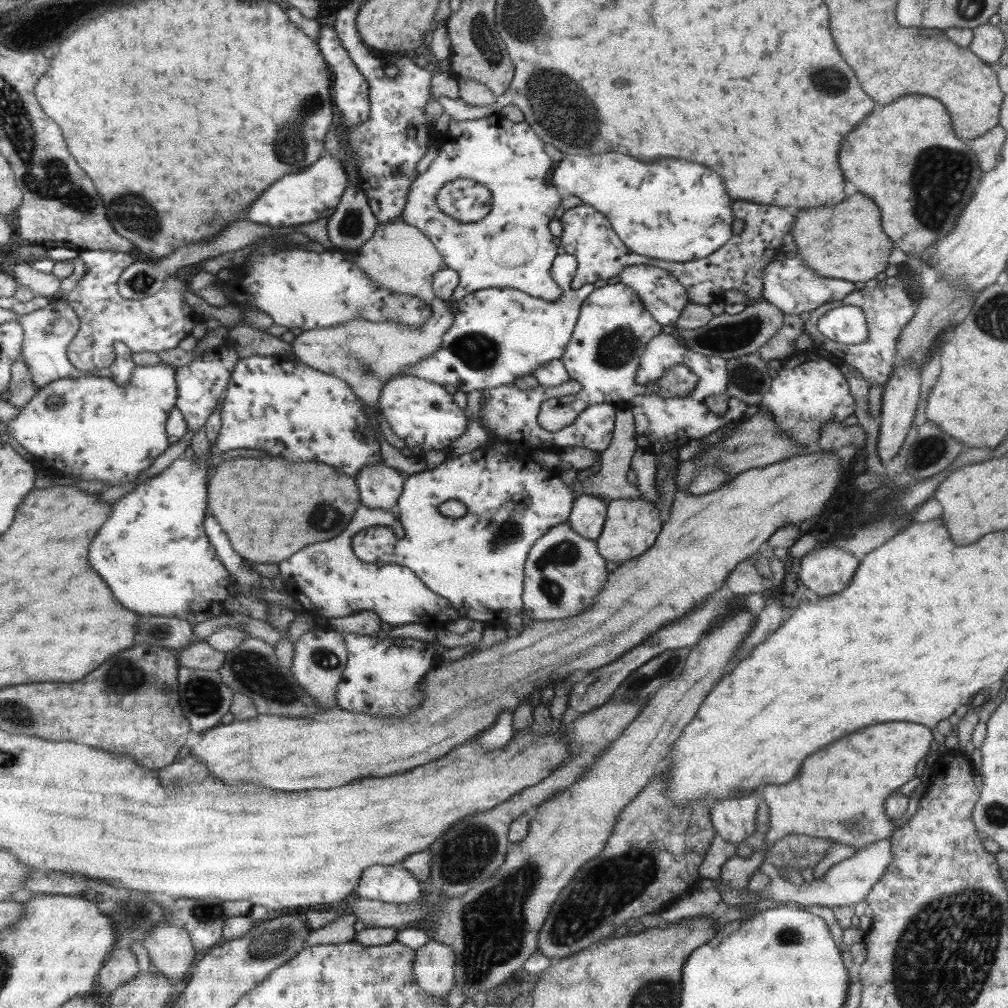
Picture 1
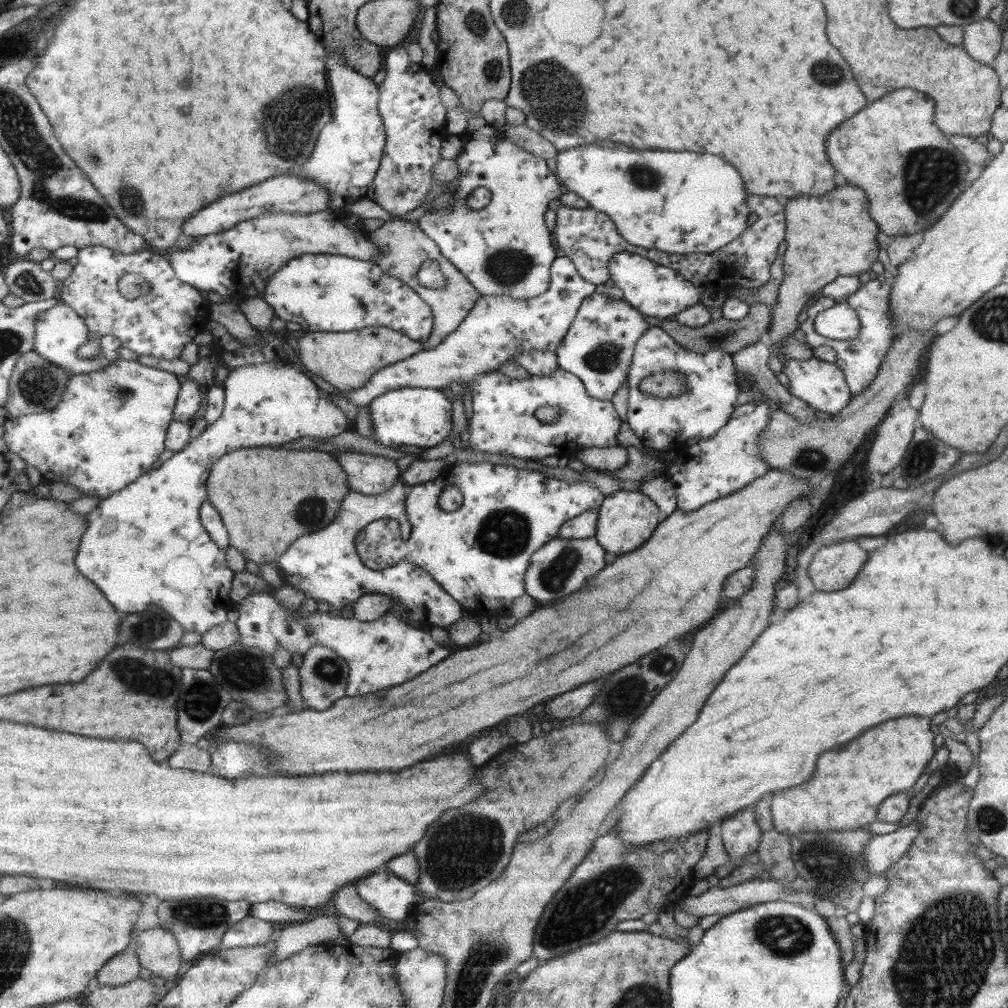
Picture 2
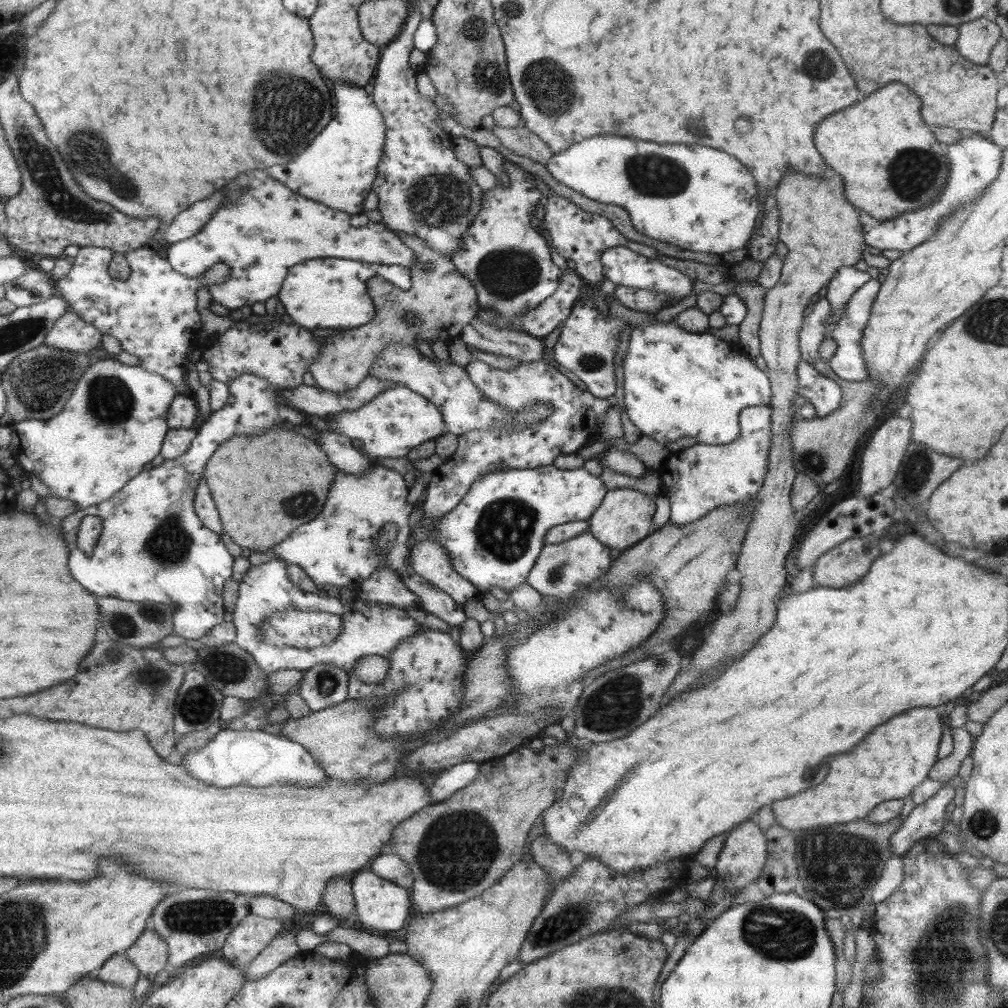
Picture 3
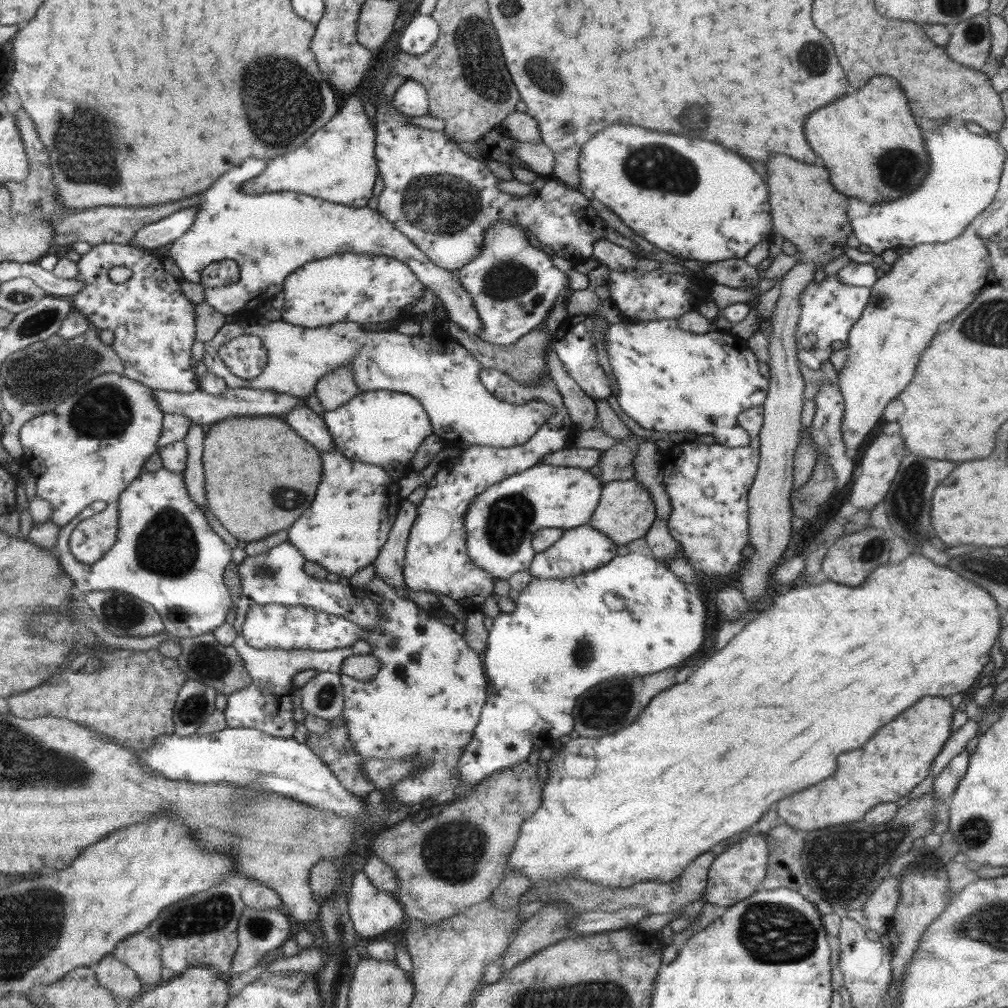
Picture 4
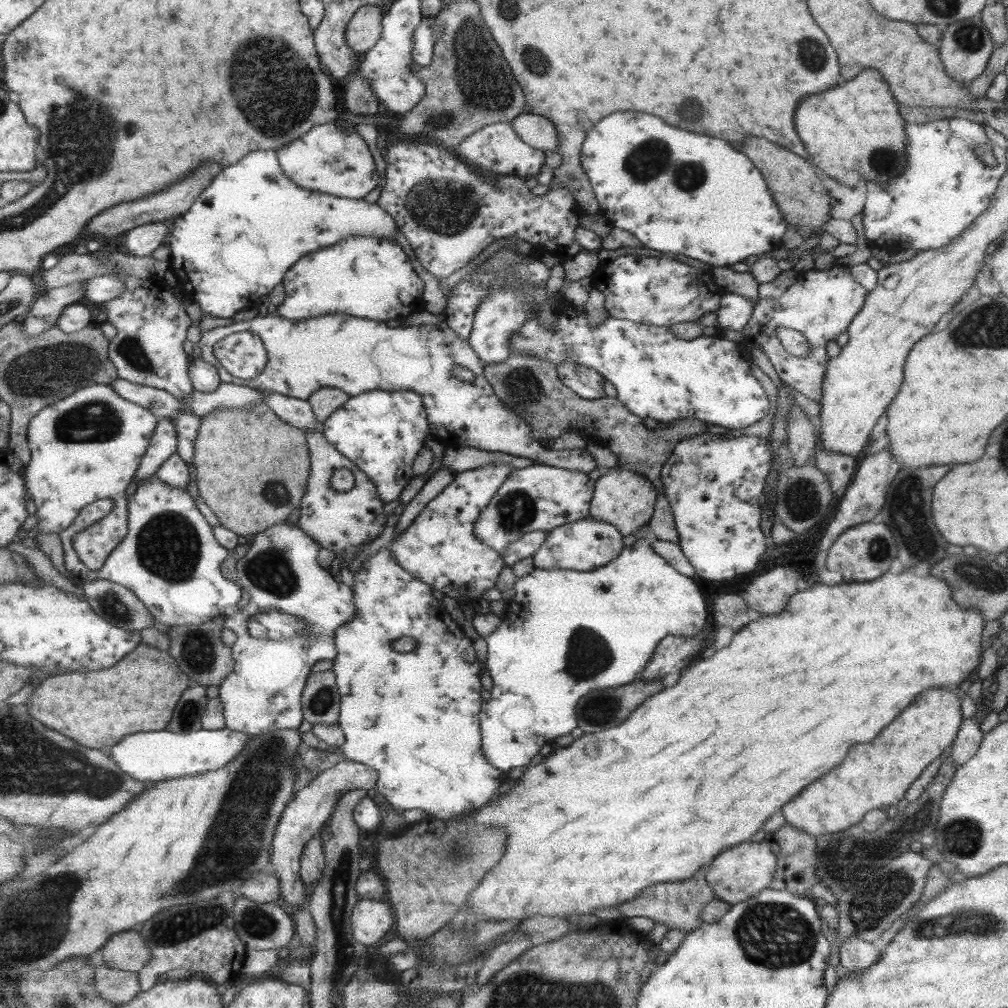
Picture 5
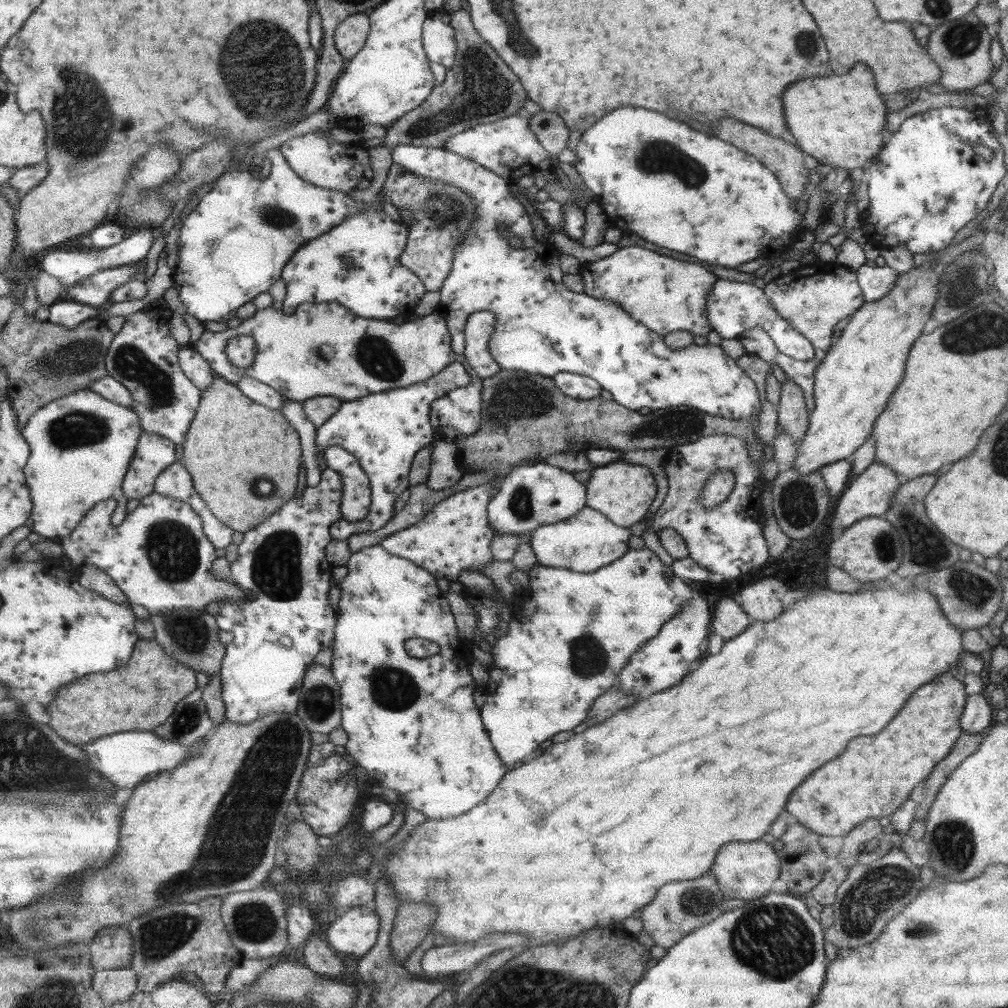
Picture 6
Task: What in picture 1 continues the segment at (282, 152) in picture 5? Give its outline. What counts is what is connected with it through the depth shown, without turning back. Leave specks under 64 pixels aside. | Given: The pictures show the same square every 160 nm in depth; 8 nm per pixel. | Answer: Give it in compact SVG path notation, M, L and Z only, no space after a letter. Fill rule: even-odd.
M325 24L321 27L320 39L318 39L317 45L332 74L333 104L334 110L337 113L337 121L330 127L325 137L326 144L324 153L330 153L333 157L336 157L345 168L347 176L349 175L348 168L350 166L354 166L355 173L359 174L359 168L357 168L359 158L357 158L355 150L351 148L351 144L349 144L349 140L347 140L347 132L351 126L359 125L369 117L369 86L367 80L360 74L360 71L356 68L354 62L352 62L348 51L341 45L334 25ZM342 137L345 138L345 142L341 142Z

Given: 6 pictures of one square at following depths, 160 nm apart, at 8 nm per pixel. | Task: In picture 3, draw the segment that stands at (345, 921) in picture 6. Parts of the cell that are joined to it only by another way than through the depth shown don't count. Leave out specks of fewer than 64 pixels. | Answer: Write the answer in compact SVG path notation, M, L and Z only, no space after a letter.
M368 868L359 870L350 877L351 889L355 902L356 919L366 930L384 935L384 932L400 930L409 917L414 904L411 902L409 890L376 876Z

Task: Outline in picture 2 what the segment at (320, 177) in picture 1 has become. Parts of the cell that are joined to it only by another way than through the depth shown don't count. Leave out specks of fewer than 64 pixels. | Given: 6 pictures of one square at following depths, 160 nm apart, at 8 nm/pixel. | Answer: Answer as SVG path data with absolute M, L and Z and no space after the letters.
M290 173L278 175L256 186L250 186L248 190L230 194L226 198L220 198L218 202L212 202L208 208L200 210L198 214L192 214L192 220L186 222L182 235L195 238L207 235L224 233L242 221L252 221L267 212L287 212L288 214L314 214L329 209L329 192L316 181L303 179Z

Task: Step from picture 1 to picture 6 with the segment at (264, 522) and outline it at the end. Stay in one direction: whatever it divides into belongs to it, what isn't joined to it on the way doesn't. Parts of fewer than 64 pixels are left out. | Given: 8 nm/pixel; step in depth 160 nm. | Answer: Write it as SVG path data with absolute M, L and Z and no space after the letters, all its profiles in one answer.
M215 374L212 384L201 391L180 462L191 474L196 492L212 514L233 531L245 533L262 524L294 496L301 465L301 442L280 411L254 402L236 384Z

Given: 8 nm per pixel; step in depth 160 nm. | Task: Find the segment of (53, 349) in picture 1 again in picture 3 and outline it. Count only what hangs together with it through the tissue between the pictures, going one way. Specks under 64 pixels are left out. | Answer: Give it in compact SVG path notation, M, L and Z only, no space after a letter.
M68 310L48 331L44 343L68 352L101 352L102 333Z

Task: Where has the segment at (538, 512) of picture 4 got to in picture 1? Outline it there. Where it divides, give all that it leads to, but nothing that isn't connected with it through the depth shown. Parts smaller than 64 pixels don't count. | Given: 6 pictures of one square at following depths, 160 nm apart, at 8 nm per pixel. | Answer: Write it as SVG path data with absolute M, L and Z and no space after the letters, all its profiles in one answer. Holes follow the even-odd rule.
M488 444L471 451L466 451L464 454L456 455L455 457L445 457L437 466L426 468L426 470L417 472L413 475L405 476L402 494L400 494L398 501L396 501L398 519L405 528L405 535L398 539L392 528L388 528L388 526L365 528L352 539L352 548L355 550L357 557L364 562L370 564L376 563L379 566L388 563L396 563L400 566L408 567L430 590L432 590L432 592L448 600L456 609L460 618L482 621L487 625L504 625L509 616L518 616L524 613L522 600L524 565L530 549L543 534L546 534L548 530L552 528L552 526L559 525L561 522L567 522L567 518L572 510L572 505L574 505L574 500L576 500L576 498L572 495L572 486L566 485L560 479L558 470L541 467L539 463L534 461L533 457L508 456L498 452L498 450L494 449L492 444ZM452 499L458 500L466 505L467 511L464 516L450 518L444 516L439 511L439 505Z

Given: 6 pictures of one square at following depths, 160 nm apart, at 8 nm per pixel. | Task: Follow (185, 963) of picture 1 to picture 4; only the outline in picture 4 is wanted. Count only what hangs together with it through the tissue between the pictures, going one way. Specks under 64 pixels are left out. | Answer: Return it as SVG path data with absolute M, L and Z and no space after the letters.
M143 933L132 934L119 942L112 956L128 965L145 989L162 983L161 946L156 939Z

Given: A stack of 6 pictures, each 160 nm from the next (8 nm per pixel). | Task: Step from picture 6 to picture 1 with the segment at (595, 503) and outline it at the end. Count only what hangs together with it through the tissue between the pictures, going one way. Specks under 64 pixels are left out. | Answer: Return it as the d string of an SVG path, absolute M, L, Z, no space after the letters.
M617 499L607 502L606 520L600 533L595 540L600 556L608 562L621 564L632 560L646 552L660 534L663 521L660 519L659 510L654 504L640 499Z

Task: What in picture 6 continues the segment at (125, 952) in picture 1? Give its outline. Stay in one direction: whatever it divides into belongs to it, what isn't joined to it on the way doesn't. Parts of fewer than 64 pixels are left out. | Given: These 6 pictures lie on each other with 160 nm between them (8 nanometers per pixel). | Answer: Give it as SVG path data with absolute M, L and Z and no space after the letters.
M130 967L95 971L92 988L107 1005L126 1002L138 991L138 982L134 973L134 969Z

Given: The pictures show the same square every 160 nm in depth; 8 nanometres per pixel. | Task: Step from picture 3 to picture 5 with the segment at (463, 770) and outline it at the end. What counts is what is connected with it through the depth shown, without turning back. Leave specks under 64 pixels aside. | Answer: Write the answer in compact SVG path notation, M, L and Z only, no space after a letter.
M643 538L637 539L630 546L625 546L616 558L613 558L608 564L601 566L599 569L580 572L560 568L554 570L535 568L530 574L519 578L513 588L515 595L510 600L506 600L506 613L500 622L500 626L485 638L487 657L483 666L490 673L493 686L490 690L490 698L484 700L479 715L482 752L488 762L492 763L492 766L506 775L509 775L512 769L530 765L533 756L536 756L544 745L554 743L556 738L571 734L572 730L577 728L576 704L579 698L582 698L591 690L612 688L636 681L651 661L656 647L659 646L663 638L670 635L695 636L702 631L704 624L706 624L706 616L708 616L708 610L706 610L708 606L704 602L704 596L700 594L700 590L696 590L696 582L692 580L692 577L680 574L680 571L677 571L664 558L656 554L652 550L651 544Z

